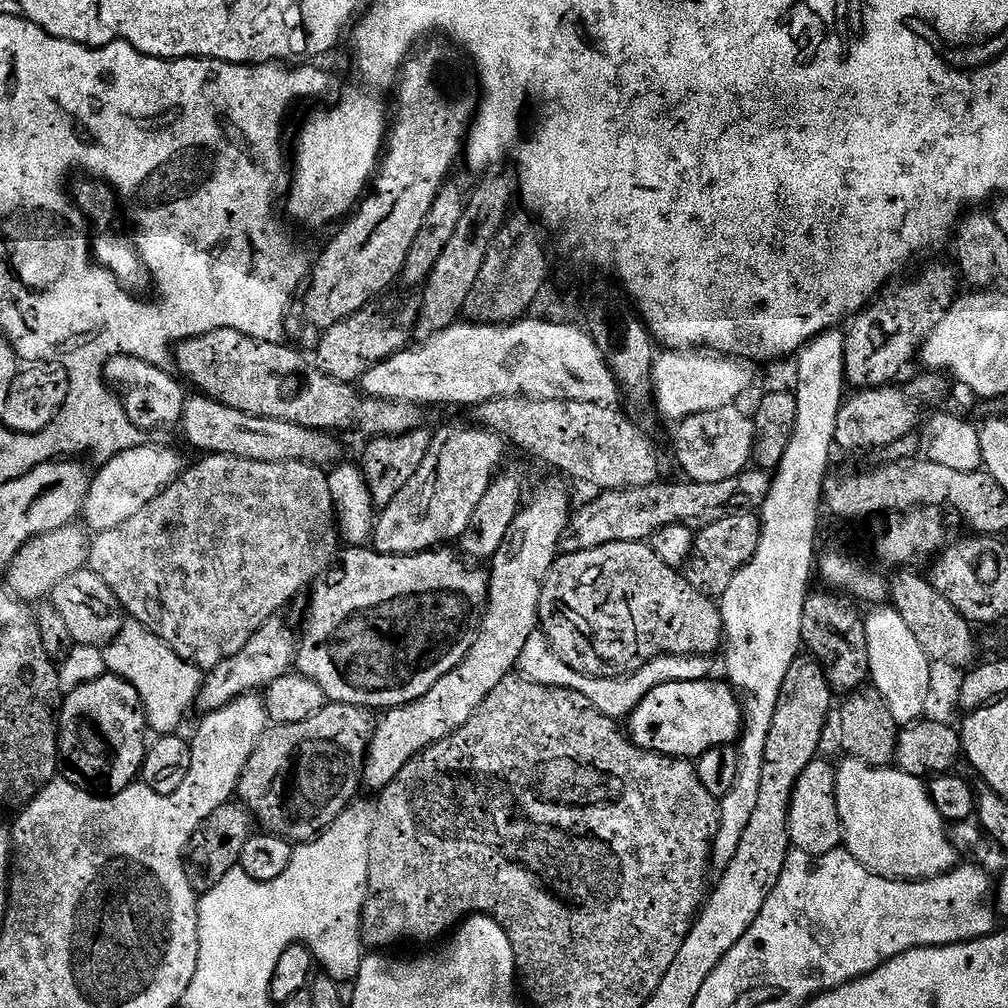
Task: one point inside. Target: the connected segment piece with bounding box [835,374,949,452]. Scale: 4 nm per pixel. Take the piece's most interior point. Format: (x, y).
(877, 417)

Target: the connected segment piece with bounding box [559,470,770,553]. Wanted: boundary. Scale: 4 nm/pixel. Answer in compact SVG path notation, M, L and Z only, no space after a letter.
M745 470L722 482L657 482L633 488L613 488L601 491L589 504L573 511L560 538L559 551L581 552L594 550L614 542L648 542L666 526L681 524L699 530L722 518L740 513L755 513L768 497L770 476L764 470Z

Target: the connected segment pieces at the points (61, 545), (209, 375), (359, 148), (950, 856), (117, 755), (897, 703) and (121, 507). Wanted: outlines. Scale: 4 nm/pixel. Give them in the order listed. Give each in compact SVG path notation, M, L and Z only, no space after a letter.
M73 522L58 530L34 537L18 550L14 562L10 562L6 577L7 591L25 605L39 605L51 597L54 586L58 586L70 574L78 574L88 567L88 555L92 549L93 537L83 523Z
M214 330L175 345L175 371L181 377L189 376L203 395L254 418L274 418L278 422L290 422L294 426L315 428L329 434L357 428L368 438L401 436L421 427L421 409L417 405L375 400L372 396L362 398L353 385L327 376L309 357L307 360L302 353L286 345L284 342L258 342L238 334L238 330Z
M352 92L348 100L338 101L336 108L310 117L296 140L296 165L291 165L290 187L286 192L289 214L308 228L324 228L327 224L343 221L360 203L378 171L389 127L390 108L388 112L376 92Z
M844 758L834 768L836 774L836 805L840 826L844 829L843 847L862 866L879 876L897 880L929 880L941 876L957 867L957 845L954 843L949 825L934 810L934 802L930 802L925 781L918 776L911 776L895 766L887 768L869 768L866 762Z
M105 674L98 677L96 680L92 680L88 684L78 686L73 692L69 692L63 697L62 703L58 709L58 735L60 738L60 758L58 764L62 769L63 779L70 781L74 786L84 789L85 792L91 792L93 794L115 794L126 790L130 785L137 783L138 777L141 775L144 767L144 753L146 751L144 732L146 733L144 708L140 702L138 690L136 690L130 682L118 676Z
M884 606L873 607L876 609L869 616L863 617L869 646L870 684L878 690L878 694L882 694L897 725L907 726L923 717L932 661L922 650L922 646L918 646L918 638L910 634L910 626L902 622L902 614L898 614L891 606L880 607Z
M152 442L122 450L122 454L103 461L99 465L100 473L91 477L82 513L83 523L96 534L122 526L122 522L134 518L138 510L146 510L160 492L184 473L185 467L186 461L174 449L159 448Z

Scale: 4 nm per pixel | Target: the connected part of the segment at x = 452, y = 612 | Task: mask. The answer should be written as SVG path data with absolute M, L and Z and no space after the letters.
M348 546L339 553L338 559L328 571L315 581L311 589L311 592L313 591L312 601L308 604L308 617L304 620L304 632L302 628L298 636L294 668L299 675L310 678L322 688L325 701L334 704L349 704L369 710L400 708L404 704L422 698L426 690L430 690L430 686L438 682L438 678L450 674L450 670L454 670L454 666L458 666L466 658L470 646L476 640L476 634L480 630L480 623L484 620L488 606L488 577L483 571L479 572L476 569L479 567L465 563L455 551L454 553L444 551L420 552L417 556L384 556L368 546Z

